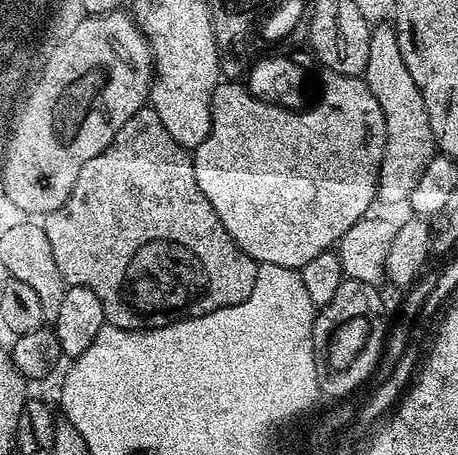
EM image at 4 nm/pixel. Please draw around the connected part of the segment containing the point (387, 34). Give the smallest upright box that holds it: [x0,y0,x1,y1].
[365,25,437,204]

